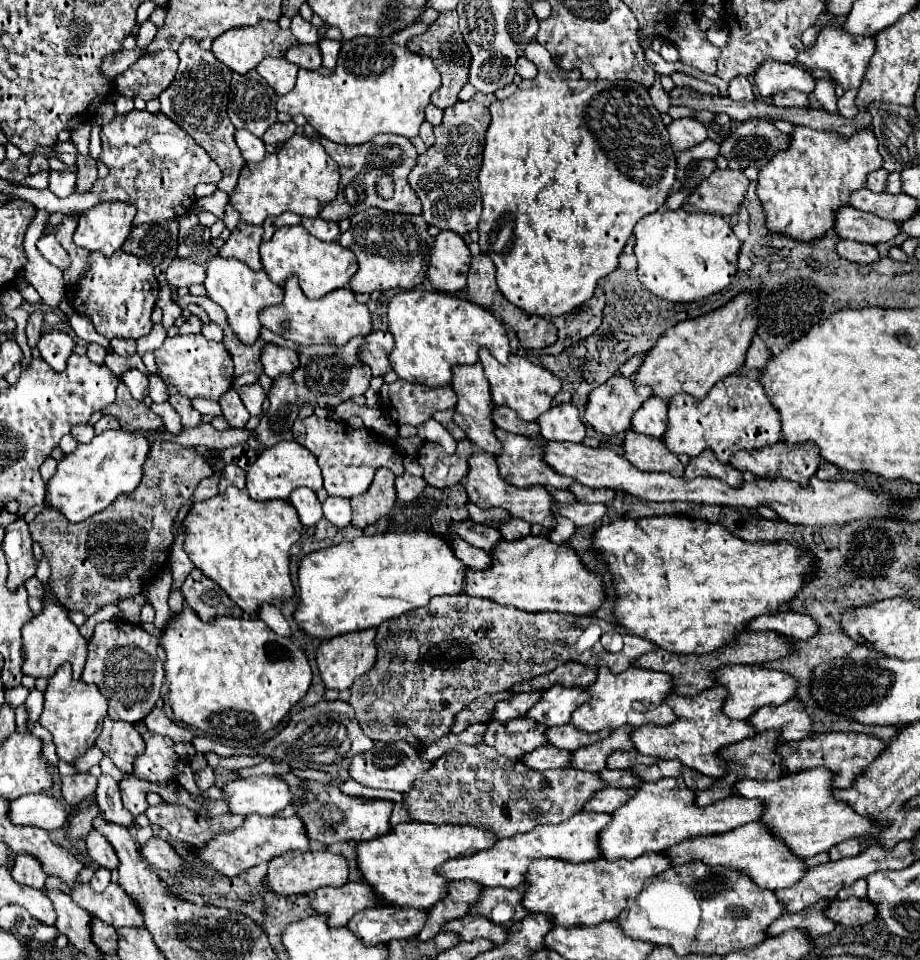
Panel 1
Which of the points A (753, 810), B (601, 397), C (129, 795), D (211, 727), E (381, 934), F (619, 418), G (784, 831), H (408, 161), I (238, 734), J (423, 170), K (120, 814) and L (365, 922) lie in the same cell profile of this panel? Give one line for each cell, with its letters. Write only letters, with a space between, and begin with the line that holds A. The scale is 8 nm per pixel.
A
B F
C
D I
E L
G
H
J
K

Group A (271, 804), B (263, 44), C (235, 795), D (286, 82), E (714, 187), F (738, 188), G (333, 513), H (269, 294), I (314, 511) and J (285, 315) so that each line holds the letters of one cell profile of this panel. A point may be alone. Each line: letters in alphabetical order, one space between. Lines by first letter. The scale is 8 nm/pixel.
A C
B
D
E F
G
H
I
J

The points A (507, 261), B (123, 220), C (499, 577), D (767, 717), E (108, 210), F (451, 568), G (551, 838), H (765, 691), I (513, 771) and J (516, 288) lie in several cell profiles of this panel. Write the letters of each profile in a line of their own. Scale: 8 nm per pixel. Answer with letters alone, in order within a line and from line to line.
A J
B E
C
D
F
G
H
I

